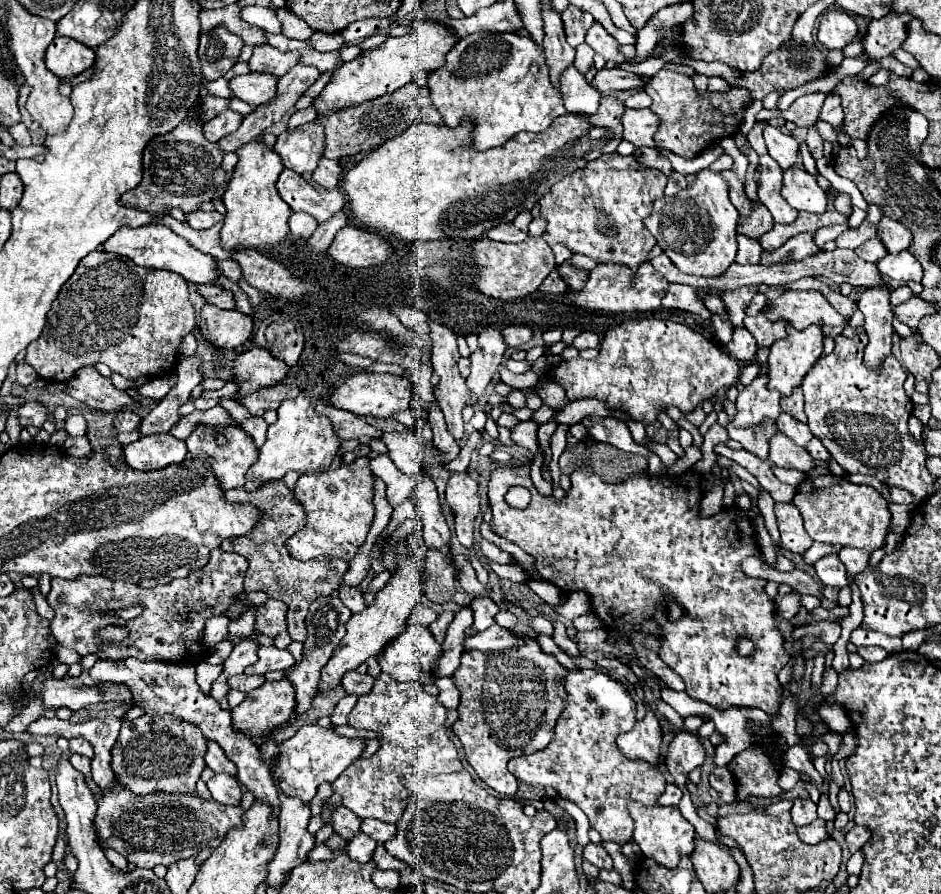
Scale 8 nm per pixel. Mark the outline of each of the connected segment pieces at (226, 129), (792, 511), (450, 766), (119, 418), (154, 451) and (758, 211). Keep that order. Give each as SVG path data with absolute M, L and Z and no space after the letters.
M232 109L222 111L220 115L216 115L214 119L210 119L208 123L204 123L204 137L212 143L218 143L222 137L226 137L228 133L234 133L242 123L242 115L238 115Z
M776 503L774 513L778 517L778 529L782 535L782 547L796 555L810 549L812 537L804 529L804 519L794 503Z
M380 673L372 691L368 695L360 695L356 707L350 713L350 725L356 729L372 729L380 733L380 749L370 759L356 759L350 769L346 769L334 783L334 791L342 795L342 805L350 807L360 819L374 817L382 819L386 823L396 823L406 809L408 803L408 789L400 783L400 777L412 771L424 771L424 773L452 773L462 771L462 763L458 759L458 751L454 743L448 739L448 729L444 729L446 709L436 701L436 697L428 695L422 685L417 681L398 682L390 675Z
M122 409L114 417L114 427L120 433L122 431L134 431L134 429L138 429L138 423L140 423L140 417L134 411L130 411L130 409Z
M170 433L150 435L150 437L142 437L136 443L126 445L124 461L132 469L152 471L152 469L168 467L172 463L182 463L186 453L188 453L186 443L172 437Z
M752 201L752 211L746 217L740 217L736 231L750 239L758 239L764 233L768 233L772 227L774 227L774 219L770 211L766 211L764 205Z

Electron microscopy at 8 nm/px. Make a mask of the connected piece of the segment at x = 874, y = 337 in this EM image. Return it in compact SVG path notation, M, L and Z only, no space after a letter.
M868 287L858 299L858 307L866 319L866 335L870 339L864 361L870 369L878 369L890 355L892 347L892 305L886 287Z

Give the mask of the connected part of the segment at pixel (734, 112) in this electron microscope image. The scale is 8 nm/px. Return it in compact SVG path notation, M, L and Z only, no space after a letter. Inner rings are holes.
M658 71L648 83L646 93L652 97L650 109L662 119L658 133L654 135L656 147L662 147L670 153L676 153L684 159L694 159L708 143L718 143L722 137L734 135L736 127L744 119L746 107L752 103L748 91L732 89L728 95L722 93L696 93L692 77L676 71Z

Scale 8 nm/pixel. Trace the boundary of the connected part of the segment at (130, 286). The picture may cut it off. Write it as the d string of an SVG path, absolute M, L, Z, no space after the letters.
M94 251L82 259L74 275L64 283L58 299L54 301L54 307L50 309L44 335L40 335L26 349L26 363L38 373L38 377L52 383L62 383L70 379L80 367L94 365L98 361L126 379L140 375L168 375L176 367L176 355L182 339L192 333L194 327L196 315L188 301L188 285L178 273L140 267L130 263L130 259L122 259L120 255Z

